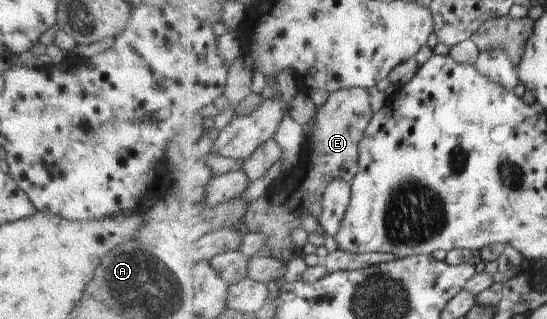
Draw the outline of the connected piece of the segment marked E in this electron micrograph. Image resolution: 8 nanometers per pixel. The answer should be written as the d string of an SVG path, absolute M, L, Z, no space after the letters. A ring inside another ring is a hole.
M365 88L337 90L331 94L329 101L323 107L318 108L318 114L311 123L313 124L312 136L303 148L298 167L293 172L289 172L285 182L276 182L269 187L265 195L250 205L244 217L243 228L246 232L266 233L270 254L279 256L280 251L289 249L293 245L293 229L303 227L304 215L307 212L320 219L320 215L324 212L324 193L335 178L343 178L350 184L354 182L360 170L360 145L365 139L365 132L368 131L374 115L372 91Z

